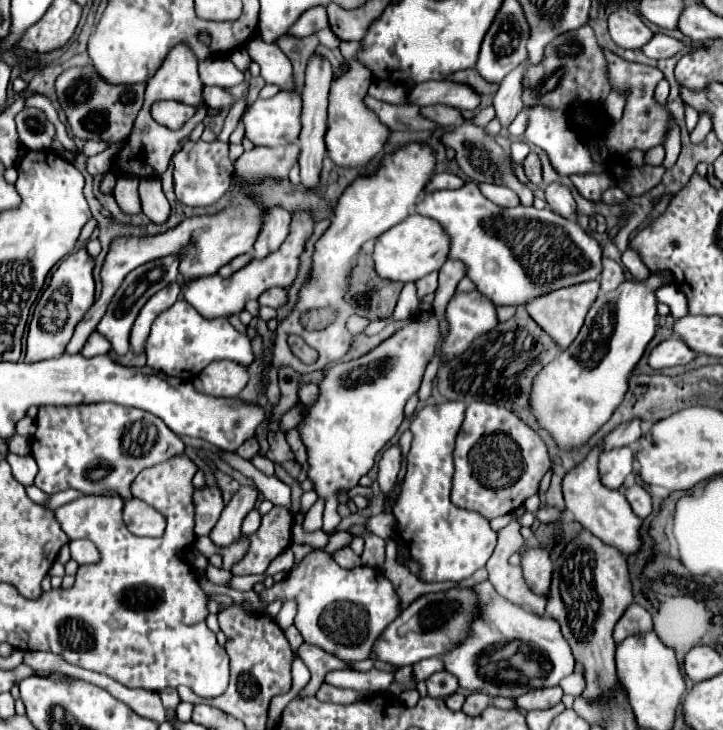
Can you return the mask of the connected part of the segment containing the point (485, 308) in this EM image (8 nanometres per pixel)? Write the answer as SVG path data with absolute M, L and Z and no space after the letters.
M480 292L454 294L446 308L450 334L442 342L442 360L462 354L476 336L492 330L498 320L494 304Z

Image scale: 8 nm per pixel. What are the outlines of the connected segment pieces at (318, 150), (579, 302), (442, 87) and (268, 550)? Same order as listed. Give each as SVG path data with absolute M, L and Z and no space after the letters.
M314 54L310 58L310 64L306 66L306 84L302 88L302 134L298 138L300 146L300 178L302 178L302 190L312 192L318 182L320 182L320 172L322 172L322 160L326 156L326 144L324 144L324 134L326 134L326 108L328 108L328 90L332 84L332 64L326 56Z
M582 282L582 284L572 284L554 292L548 292L546 296L538 296L534 300L530 300L530 304L526 304L526 312L530 312L532 320L554 340L554 344L558 344L560 350L568 348L572 344L572 340L578 336L584 318L590 310L590 306L594 304L596 296L598 296L600 284L598 282Z
M450 80L442 82L422 82L416 84L408 96L410 104L430 106L430 104L446 104L458 110L476 110L480 106L480 96L466 84L454 84Z
M274 506L268 514L262 516L262 526L256 534L250 536L248 554L244 560L234 564L232 572L236 576L266 572L270 562L290 544L290 528L292 514L286 508Z

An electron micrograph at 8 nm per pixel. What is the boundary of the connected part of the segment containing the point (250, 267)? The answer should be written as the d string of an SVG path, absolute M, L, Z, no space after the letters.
M292 214L292 224L290 224L290 234L286 238L286 242L280 246L278 252L268 254L262 260L252 258L250 264L246 264L242 270L238 270L234 276L228 278L220 278L218 274L214 276L202 276L198 280L184 280L182 284L182 294L186 300L190 300L190 304L204 316L204 318L220 318L220 316L230 316L230 314L238 314L248 298L258 298L264 290L272 288L272 286L280 286L280 288L288 288L294 282L296 276L296 268L298 268L298 258L304 250L304 242L310 236L314 228L314 220L308 214Z

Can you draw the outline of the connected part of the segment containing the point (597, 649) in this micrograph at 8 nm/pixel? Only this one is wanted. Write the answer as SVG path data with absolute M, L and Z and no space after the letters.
M580 530L566 544L554 562L554 576L546 604L546 616L558 620L564 638L572 646L578 664L584 664L586 690L582 696L596 700L606 688L614 688L614 640L612 628L632 602L632 584L626 558L612 546L594 538L588 530Z

